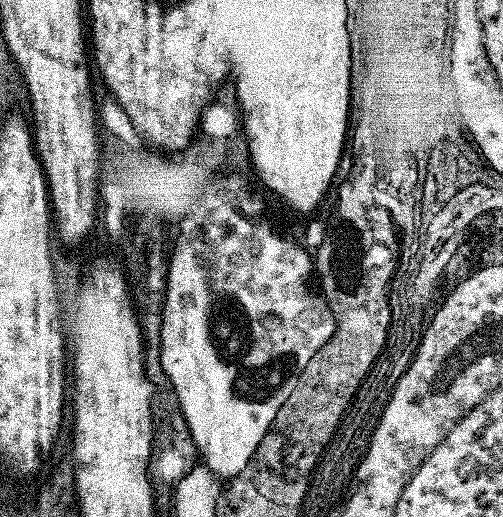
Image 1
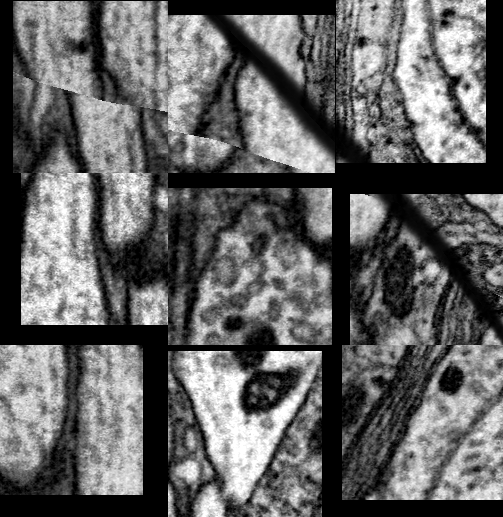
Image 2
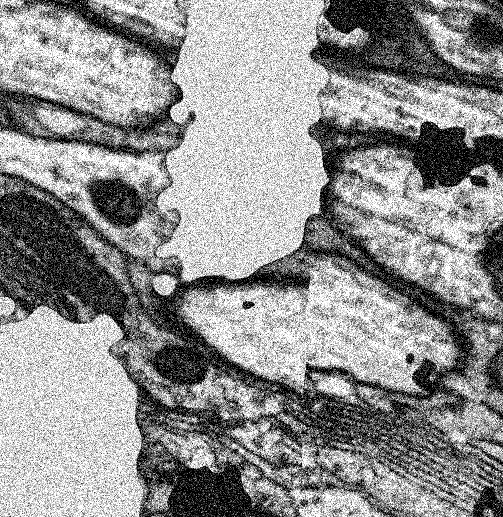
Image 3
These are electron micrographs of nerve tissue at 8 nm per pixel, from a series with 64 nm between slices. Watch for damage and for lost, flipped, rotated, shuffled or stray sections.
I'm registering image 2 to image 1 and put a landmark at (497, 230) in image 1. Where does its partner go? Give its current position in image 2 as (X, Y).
(474, 259)

